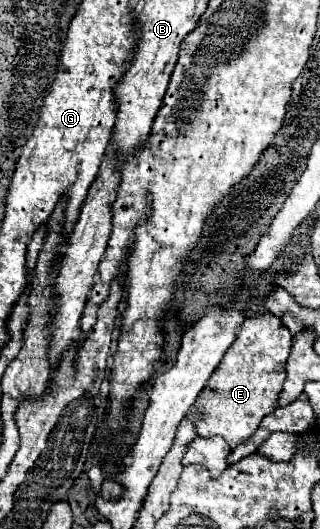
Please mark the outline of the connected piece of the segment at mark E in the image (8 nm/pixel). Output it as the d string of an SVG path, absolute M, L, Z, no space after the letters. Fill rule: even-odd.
M262 314L246 318L240 326L234 344L224 354L218 368L212 372L206 388L198 396L196 404L186 412L198 428L198 436L220 436L230 448L236 448L248 440L262 418L278 408L278 394L286 378L286 360L292 347L291 333L280 316ZM194 408L202 408L198 414Z

